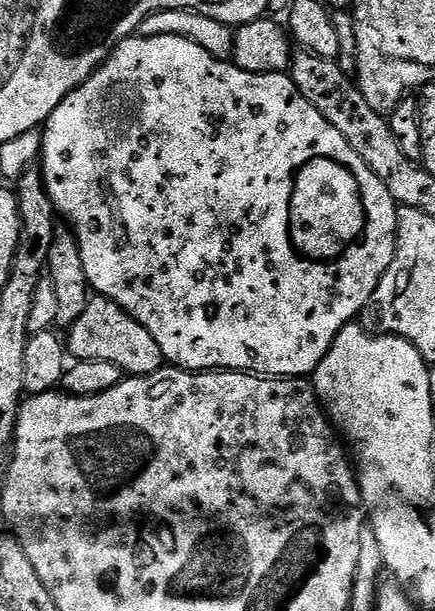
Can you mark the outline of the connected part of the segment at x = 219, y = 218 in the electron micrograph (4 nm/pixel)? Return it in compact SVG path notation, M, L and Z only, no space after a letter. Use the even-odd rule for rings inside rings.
M173 34L150 36L149 38L139 36L124 38L111 47L108 57L92 71L91 76L81 86L77 86L76 89L69 92L56 105L47 122L43 123L42 131L43 138L38 166L43 173L46 192L50 196L52 205L56 207L57 215L63 221L65 218L66 221L72 222L68 224L78 240L78 248L82 252L82 268L86 268L86 280L89 287L99 297L109 298L111 302L121 306L131 318L138 320L138 324L142 324L142 328L146 328L146 332L150 332L150 336L154 336L154 344L158 344L165 363L179 366L181 370L247 372L274 378L298 378L311 375L318 363L328 355L328 349L332 347L332 341L340 335L340 331L355 319L352 317L367 302L369 305L373 301L386 268L390 268L390 264L394 260L398 207L390 196L390 192L386 192L386 184L382 184L382 180L378 180L378 176L374 176L374 172L370 172L370 168L364 163L362 156L358 156L358 152L354 152L354 148L350 148L350 144L346 144L346 136L342 136L342 132L338 132L338 128L334 128L334 124L330 124L330 120L326 120L326 116L322 116L322 112L318 112L318 108L314 108L314 104L310 104L310 100L306 100L300 95L298 88L287 73L255 74L254 72L246 72L242 68L238 68L236 63L231 60L210 56L210 52L206 52L206 48L194 44L189 38Z

